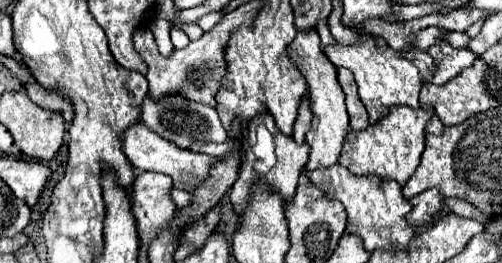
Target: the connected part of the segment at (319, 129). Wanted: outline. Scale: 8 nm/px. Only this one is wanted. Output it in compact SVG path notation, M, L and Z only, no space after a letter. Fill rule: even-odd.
M301 30L297 32L293 44L289 44L289 58L295 64L295 68L301 72L309 86L309 102L313 112L313 124L307 132L307 144L309 144L309 162L307 168L315 170L319 166L333 166L339 160L339 152L343 148L347 130L349 130L349 118L345 110L345 100L341 86L337 82L337 68L331 64L331 60L321 50L321 40L317 30Z

